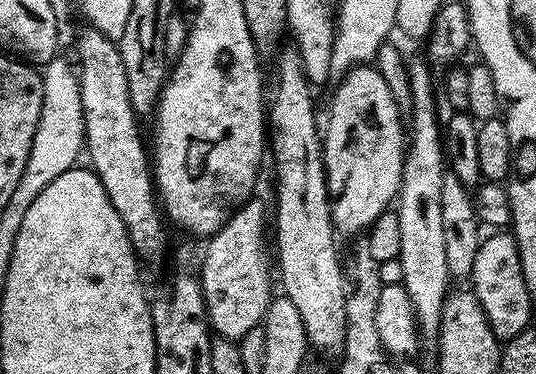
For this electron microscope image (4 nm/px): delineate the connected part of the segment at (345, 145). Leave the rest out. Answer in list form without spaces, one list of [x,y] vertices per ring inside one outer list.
[[[375,66],[353,67],[335,84],[332,108],[328,111],[328,128],[322,131],[324,174],[328,181],[328,197],[332,204],[332,226],[341,236],[367,232],[372,222],[386,210],[400,194],[402,165],[406,150],[406,131],[400,127],[401,108],[397,107],[382,73]]]

